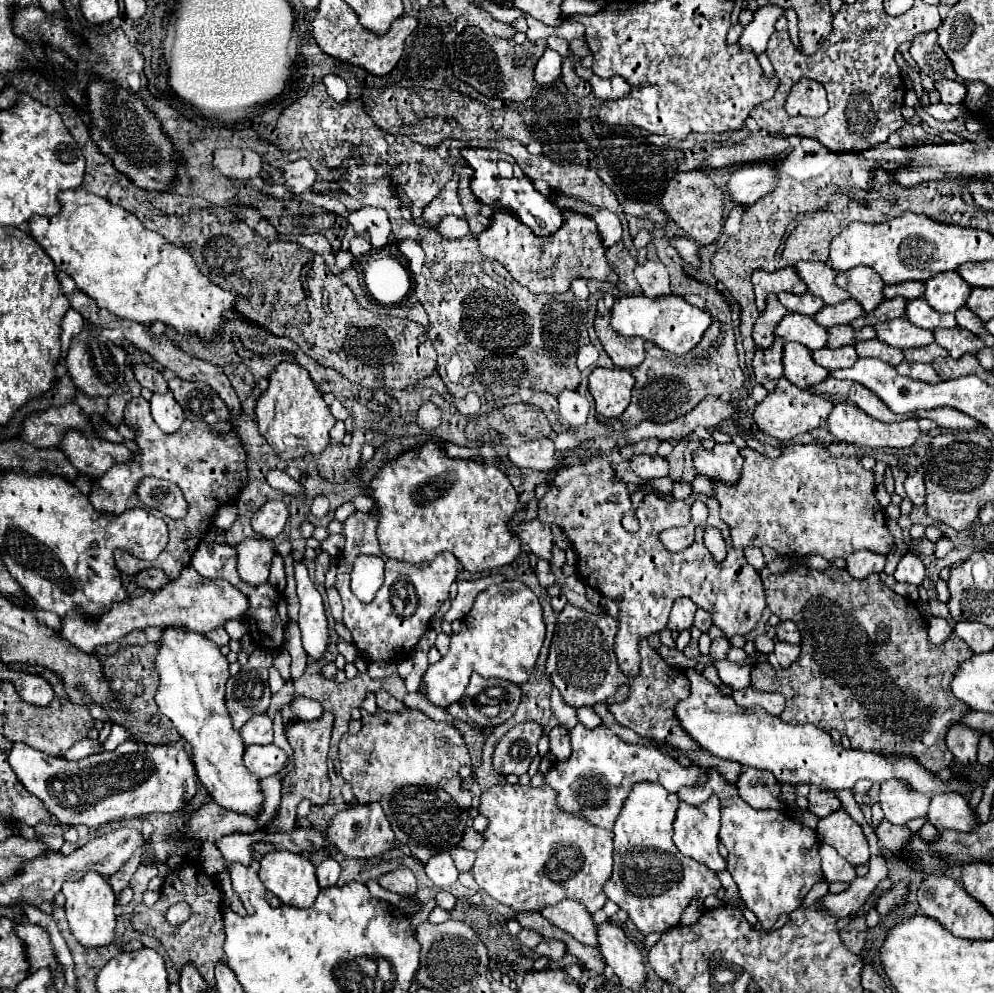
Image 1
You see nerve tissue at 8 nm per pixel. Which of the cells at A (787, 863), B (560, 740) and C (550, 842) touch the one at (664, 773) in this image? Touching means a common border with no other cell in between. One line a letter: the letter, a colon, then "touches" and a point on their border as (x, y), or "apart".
A: touches (695, 783)
B: touches (570, 748)
C: touches (572, 814)

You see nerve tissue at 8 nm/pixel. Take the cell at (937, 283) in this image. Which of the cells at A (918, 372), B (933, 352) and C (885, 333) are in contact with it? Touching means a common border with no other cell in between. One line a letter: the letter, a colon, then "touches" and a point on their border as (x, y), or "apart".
A: apart
B: apart
C: apart

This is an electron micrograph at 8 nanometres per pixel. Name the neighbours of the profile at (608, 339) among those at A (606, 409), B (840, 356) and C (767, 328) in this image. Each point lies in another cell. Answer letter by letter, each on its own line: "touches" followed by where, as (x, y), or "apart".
A: touches (622, 368)
B: apart
C: apart

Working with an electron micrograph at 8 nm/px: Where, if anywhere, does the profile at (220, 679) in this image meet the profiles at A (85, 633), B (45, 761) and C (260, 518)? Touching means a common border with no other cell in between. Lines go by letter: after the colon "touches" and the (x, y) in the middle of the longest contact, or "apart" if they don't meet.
A: touches (184, 627)
B: touches (191, 760)
C: apart

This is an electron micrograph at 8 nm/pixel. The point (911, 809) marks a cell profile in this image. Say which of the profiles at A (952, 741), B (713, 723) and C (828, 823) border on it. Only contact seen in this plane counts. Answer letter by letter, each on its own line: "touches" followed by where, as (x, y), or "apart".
A: apart
B: touches (909, 784)
C: apart

